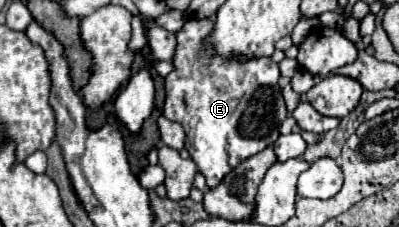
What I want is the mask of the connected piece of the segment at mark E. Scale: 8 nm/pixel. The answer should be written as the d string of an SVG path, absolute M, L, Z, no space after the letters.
M208 18L186 20L182 30L176 32L176 52L172 58L174 70L168 78L186 84L184 102L196 120L188 154L198 164L200 174L204 174L210 188L238 166L238 162L274 144L280 136L280 124L288 116L278 86L280 70L272 58L258 58L258 62L246 62L246 66L238 66L238 62L222 62L220 58L210 58L210 54L200 54L198 60L194 46L202 46L202 38L206 38L212 28L214 22Z

